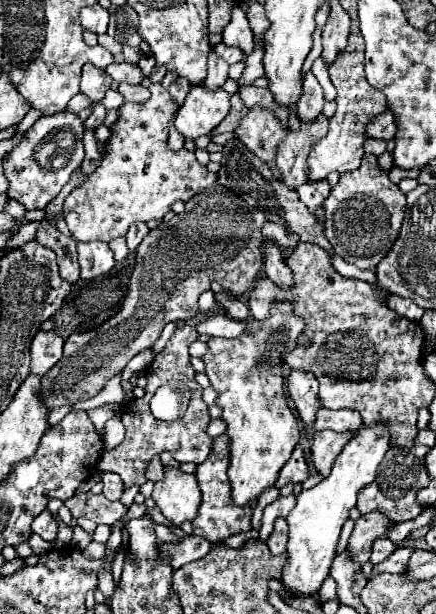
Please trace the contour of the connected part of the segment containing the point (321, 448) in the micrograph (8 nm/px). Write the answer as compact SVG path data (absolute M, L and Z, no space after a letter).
M317 431L313 437L313 463L317 467L317 473L327 477L331 471L331 465L335 457L343 451L343 447L357 435L357 431L345 431L345 433L335 433L335 431Z

